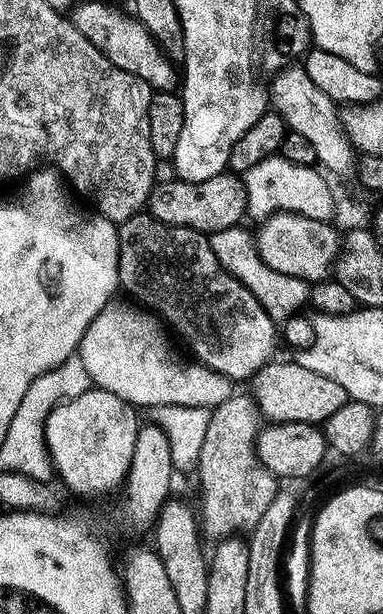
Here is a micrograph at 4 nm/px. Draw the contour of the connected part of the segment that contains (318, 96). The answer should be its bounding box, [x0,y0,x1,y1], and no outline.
[270,64,356,175]

